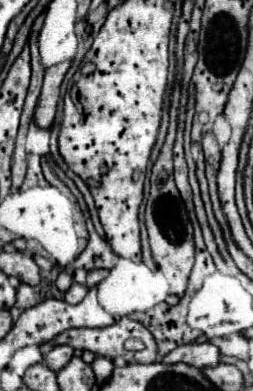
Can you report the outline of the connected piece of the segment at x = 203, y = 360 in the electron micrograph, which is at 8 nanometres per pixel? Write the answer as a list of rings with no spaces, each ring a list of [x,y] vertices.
[[[190,342],[184,346],[174,348],[170,354],[166,354],[162,358],[164,364],[176,364],[176,362],[184,362],[184,364],[192,364],[196,368],[208,368],[208,366],[216,366],[220,362],[220,348],[210,344],[210,342]]]

